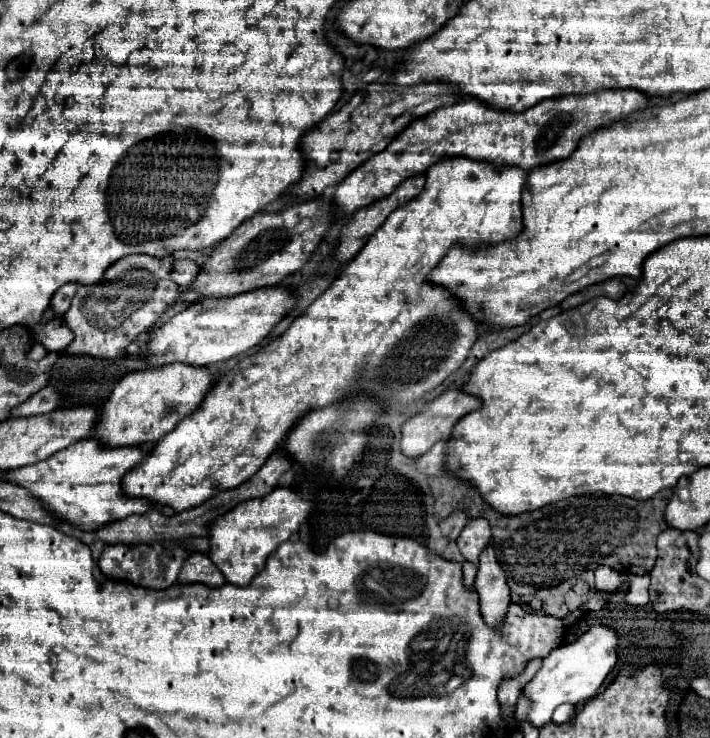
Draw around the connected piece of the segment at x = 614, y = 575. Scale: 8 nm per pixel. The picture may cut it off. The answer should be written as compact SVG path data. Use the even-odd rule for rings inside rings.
M598 567L596 569L596 589L598 591L618 591L622 585L622 575L610 567Z

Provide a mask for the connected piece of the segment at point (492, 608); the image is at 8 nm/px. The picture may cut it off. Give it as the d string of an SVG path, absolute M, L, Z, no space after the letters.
M492 541L480 555L474 585L480 595L482 617L486 619L486 623L492 623L496 627L506 615L506 607L510 603L510 589L506 585L506 575L496 559L496 549Z

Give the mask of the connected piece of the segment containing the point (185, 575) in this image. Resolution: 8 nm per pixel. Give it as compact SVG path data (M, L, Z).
M190 553L188 559L184 561L178 583L204 583L210 587L220 587L226 583L222 571L214 567L214 563L208 559L204 553Z

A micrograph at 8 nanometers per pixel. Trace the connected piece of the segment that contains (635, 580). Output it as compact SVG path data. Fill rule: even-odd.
M632 575L628 581L626 589L626 603L634 607L642 607L648 603L648 585L650 577L648 575Z

